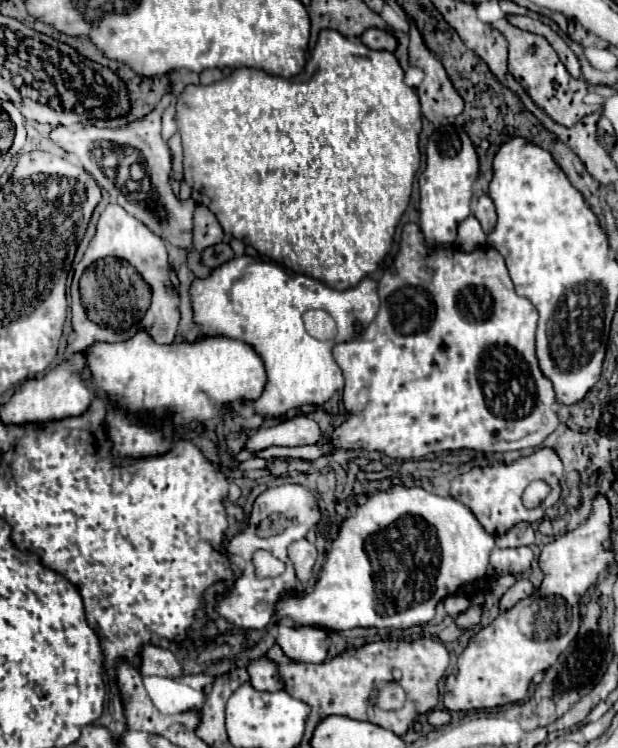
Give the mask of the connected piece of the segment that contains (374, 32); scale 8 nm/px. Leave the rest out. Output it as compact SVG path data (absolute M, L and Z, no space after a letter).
M371 28L371 30L365 30L361 34L361 42L371 48L371 50L387 50L387 52L395 52L397 48L397 40L393 34L385 32L385 30L379 30L379 28Z

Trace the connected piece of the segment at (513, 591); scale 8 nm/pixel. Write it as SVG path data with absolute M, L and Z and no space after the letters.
M519 578L519 580L501 596L499 608L505 612L505 610L513 608L519 600L523 600L523 598L527 598L527 596L531 596L531 594L533 594L533 584L531 584L527 578Z

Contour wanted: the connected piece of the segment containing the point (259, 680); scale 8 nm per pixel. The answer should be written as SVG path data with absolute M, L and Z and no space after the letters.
M261 656L261 658L251 660L249 666L247 666L247 672L249 672L251 684L257 690L267 690L267 692L283 690L283 682L281 682L281 676L279 676L279 668L277 668L277 664L271 658Z

